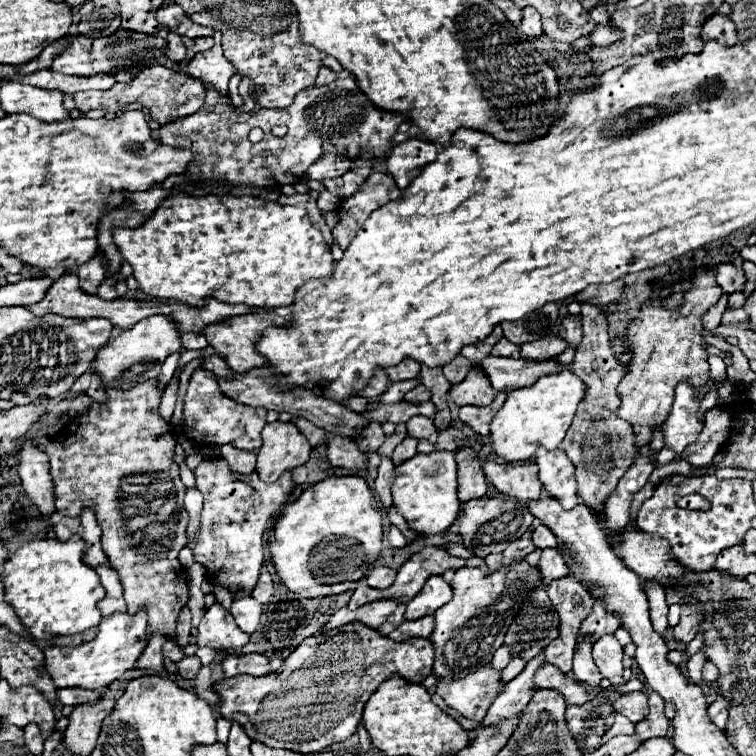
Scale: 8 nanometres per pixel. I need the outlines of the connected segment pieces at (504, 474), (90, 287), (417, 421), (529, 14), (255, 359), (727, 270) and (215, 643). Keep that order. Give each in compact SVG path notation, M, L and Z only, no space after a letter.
M491 458L483 462L487 480L501 492L519 502L537 500L541 496L541 484L537 478L537 464L533 462L511 462L497 464Z
M99 252L95 258L91 258L89 262L81 264L79 270L77 270L77 276L79 276L79 286L89 292L89 294L95 294L97 292L97 286L101 284L101 280L105 278L105 268L101 266L101 258L103 254Z
M413 416L409 422L407 422L407 434L413 436L413 438L425 438L429 442L437 442L437 428L433 424L433 418L423 418L423 416Z
M525 6L523 8L523 20L521 20L521 32L527 34L527 36L541 36L543 30L541 30L541 16L535 8L531 6Z
M269 312L245 314L245 316L235 316L235 318L231 318L231 320L227 320L227 324L211 324L211 328L207 328L205 338L207 338L207 342L225 358L225 362L231 366L233 372L245 374L245 372L249 372L249 370L253 370L253 368L263 368L263 366L265 366L267 360L255 350L255 346L257 346L257 340L261 338L263 330L265 330L267 326L275 326L275 324L277 324L277 326L285 326L285 324L289 324L289 322L283 320L283 318L277 318L277 316L269 314Z
M719 264L717 266L717 284L723 288L725 294L737 292L745 284L745 274L741 268L735 268L733 264Z
M219 602L207 608L201 624L199 624L199 646L211 646L219 652L239 652L243 644L249 642L249 636L235 624L229 610L225 610Z

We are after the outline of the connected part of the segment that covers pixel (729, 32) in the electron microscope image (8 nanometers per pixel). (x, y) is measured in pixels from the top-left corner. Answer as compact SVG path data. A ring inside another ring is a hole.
M713 14L711 18L705 20L703 30L701 30L703 40L717 40L721 44L737 44L737 34L735 34L735 24L729 20L729 16L723 14Z

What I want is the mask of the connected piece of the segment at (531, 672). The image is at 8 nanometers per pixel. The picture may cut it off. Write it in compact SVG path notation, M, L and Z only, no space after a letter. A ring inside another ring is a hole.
M541 650L533 660L527 662L525 670L523 670L517 678L513 678L513 680L507 684L505 692L499 694L499 698L495 698L495 702L493 702L491 708L487 710L487 716L485 716L483 722L481 722L481 728L483 728L483 730L493 728L493 726L495 726L499 720L503 720L503 718L513 718L513 716L517 716L517 714L529 704L529 700L531 700L533 694L535 694L533 676L535 676L535 672L537 672L545 662L547 662L547 658L545 658L545 652L543 652L543 650Z

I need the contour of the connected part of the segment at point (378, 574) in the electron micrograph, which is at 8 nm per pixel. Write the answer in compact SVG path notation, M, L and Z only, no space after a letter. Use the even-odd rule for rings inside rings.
M379 566L379 568L373 568L371 574L365 578L365 582L371 586L371 588L377 588L377 590L385 590L393 584L395 580L395 570L393 568L387 568L387 566Z

